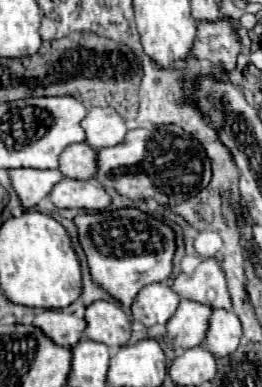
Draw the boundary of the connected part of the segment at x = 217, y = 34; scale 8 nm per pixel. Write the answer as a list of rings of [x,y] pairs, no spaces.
[[[229,18],[197,22],[197,36],[195,44],[191,46],[191,56],[209,60],[231,76],[237,70],[237,58],[241,52],[243,44]]]

